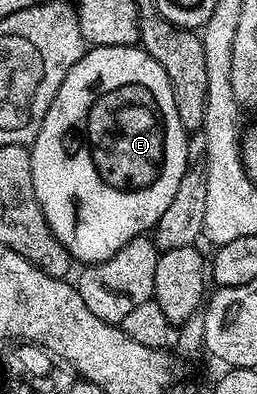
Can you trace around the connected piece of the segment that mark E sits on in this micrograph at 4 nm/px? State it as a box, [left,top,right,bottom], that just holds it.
[30,45,190,264]

